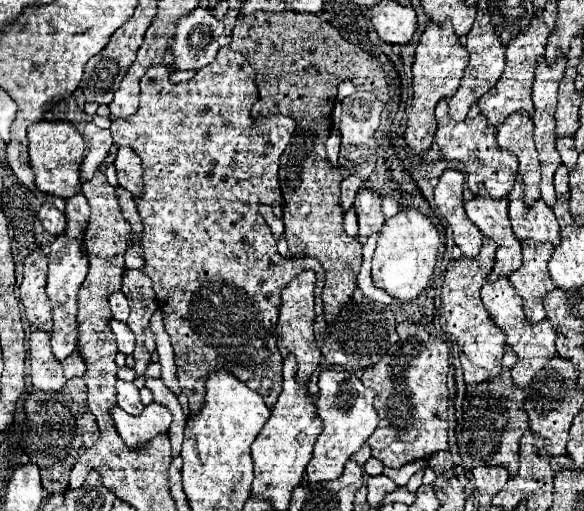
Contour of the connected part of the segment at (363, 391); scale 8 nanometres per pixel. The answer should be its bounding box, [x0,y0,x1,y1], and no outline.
[306,370,378,482]

